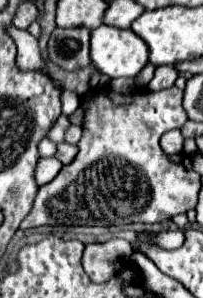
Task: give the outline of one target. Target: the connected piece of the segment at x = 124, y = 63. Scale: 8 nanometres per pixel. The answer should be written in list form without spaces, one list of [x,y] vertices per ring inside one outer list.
[[[100,25],[92,31],[92,65],[112,79],[136,77],[148,63],[148,53],[148,45],[130,29]]]

